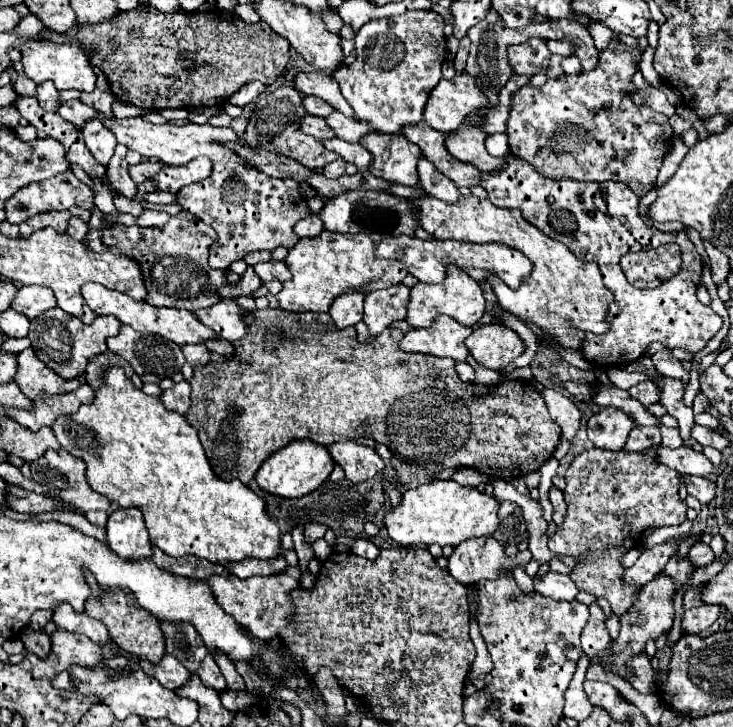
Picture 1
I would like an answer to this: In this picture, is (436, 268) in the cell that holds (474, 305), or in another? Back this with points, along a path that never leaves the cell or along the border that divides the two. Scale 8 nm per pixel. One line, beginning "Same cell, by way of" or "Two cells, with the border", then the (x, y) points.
Two cells, with the border (419, 281), (442, 283), (446, 280), (448, 268), (457, 265), (457, 267), (463, 268), (463, 271), (469, 272), (469, 275), (475, 278), (482, 287)

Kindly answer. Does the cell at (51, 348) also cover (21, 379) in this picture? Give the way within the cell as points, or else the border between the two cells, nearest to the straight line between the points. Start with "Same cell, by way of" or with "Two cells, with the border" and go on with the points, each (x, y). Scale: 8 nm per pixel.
Two cells, with the border (31, 347), (34, 349), (36, 356), (48, 368), (56, 372), (60, 378), (73, 380), (74, 378), (85, 376)

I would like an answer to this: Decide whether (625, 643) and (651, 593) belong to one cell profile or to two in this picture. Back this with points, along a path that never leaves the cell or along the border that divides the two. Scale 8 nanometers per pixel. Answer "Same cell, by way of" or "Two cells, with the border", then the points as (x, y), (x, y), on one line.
Same cell, by way of (630, 618)

